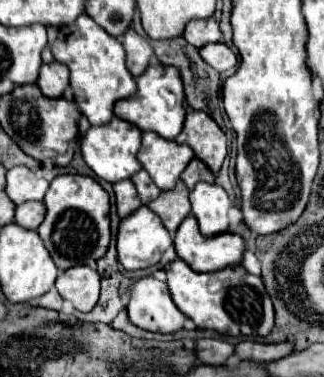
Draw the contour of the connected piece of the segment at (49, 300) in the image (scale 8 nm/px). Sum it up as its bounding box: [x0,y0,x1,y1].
[31,288,63,310]

